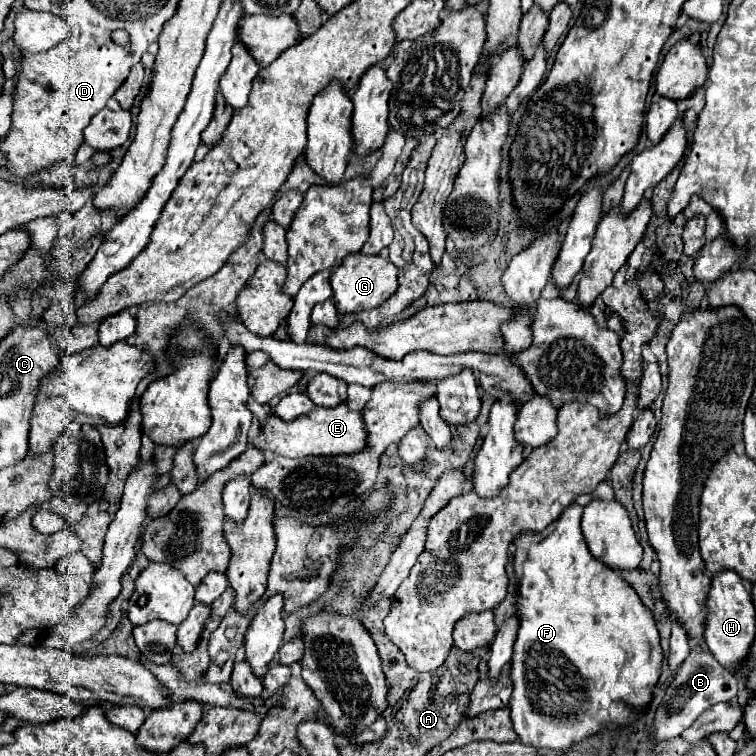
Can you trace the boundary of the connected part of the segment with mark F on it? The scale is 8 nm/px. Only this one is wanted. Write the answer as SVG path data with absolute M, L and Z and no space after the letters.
M593 498L585 506L585 512L579 504L571 504L543 532L521 532L515 538L515 546L513 568L519 580L515 616L519 616L519 632L511 658L513 694L509 708L517 736L523 744L535 748L567 750L575 742L599 732L601 724L617 726L631 722L637 710L651 702L653 686L661 674L663 650L659 646L659 632L653 614L617 572L637 568L643 554L625 506L615 498Z

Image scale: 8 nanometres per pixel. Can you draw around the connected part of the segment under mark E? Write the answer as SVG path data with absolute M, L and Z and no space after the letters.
M347 402L335 408L313 408L311 412L295 418L293 422L283 422L277 416L269 416L261 426L261 436L251 444L261 450L271 450L287 458L307 458L307 456L339 456L355 454L367 448L367 428L363 424L361 410L349 410Z

